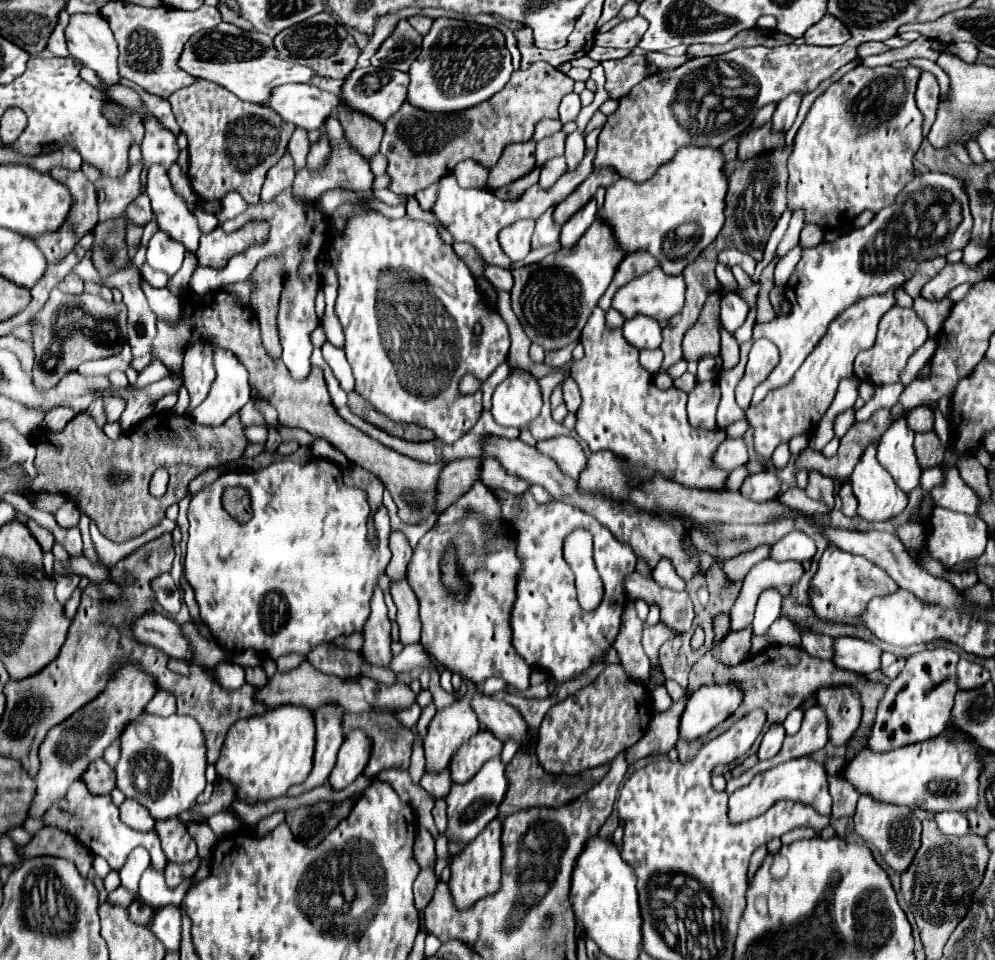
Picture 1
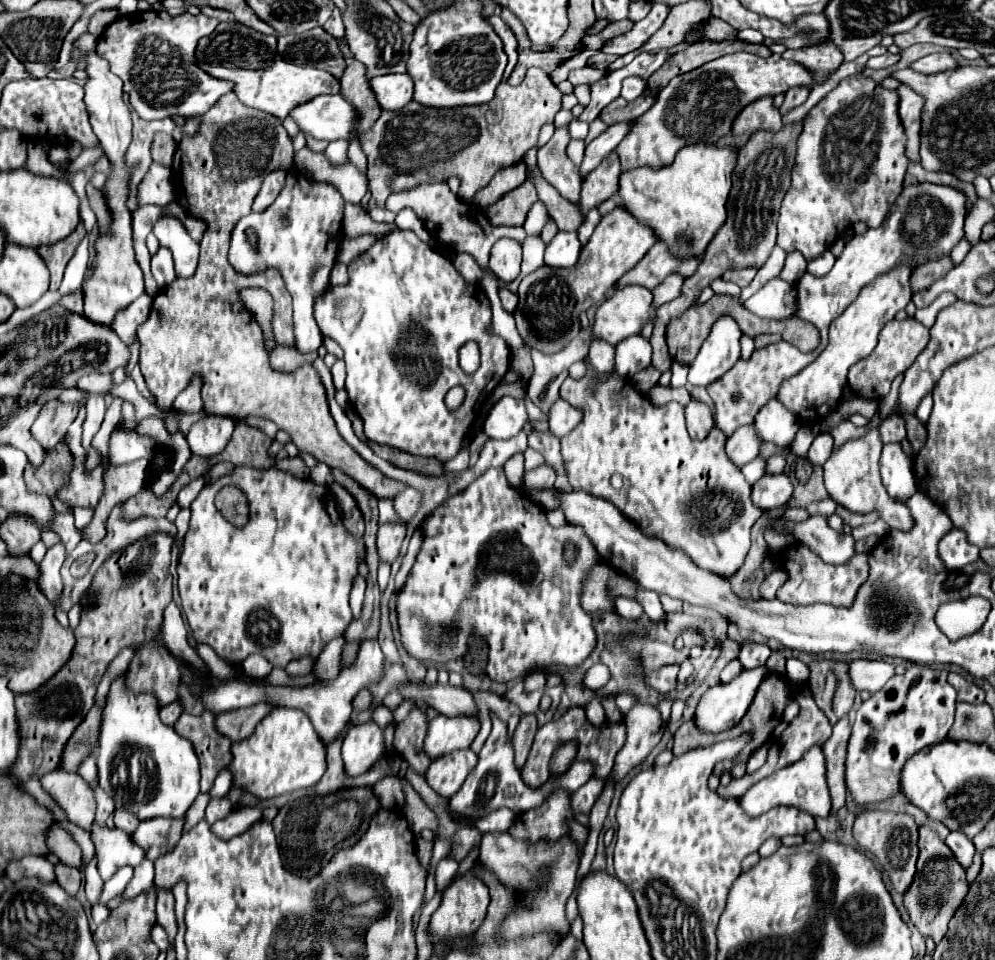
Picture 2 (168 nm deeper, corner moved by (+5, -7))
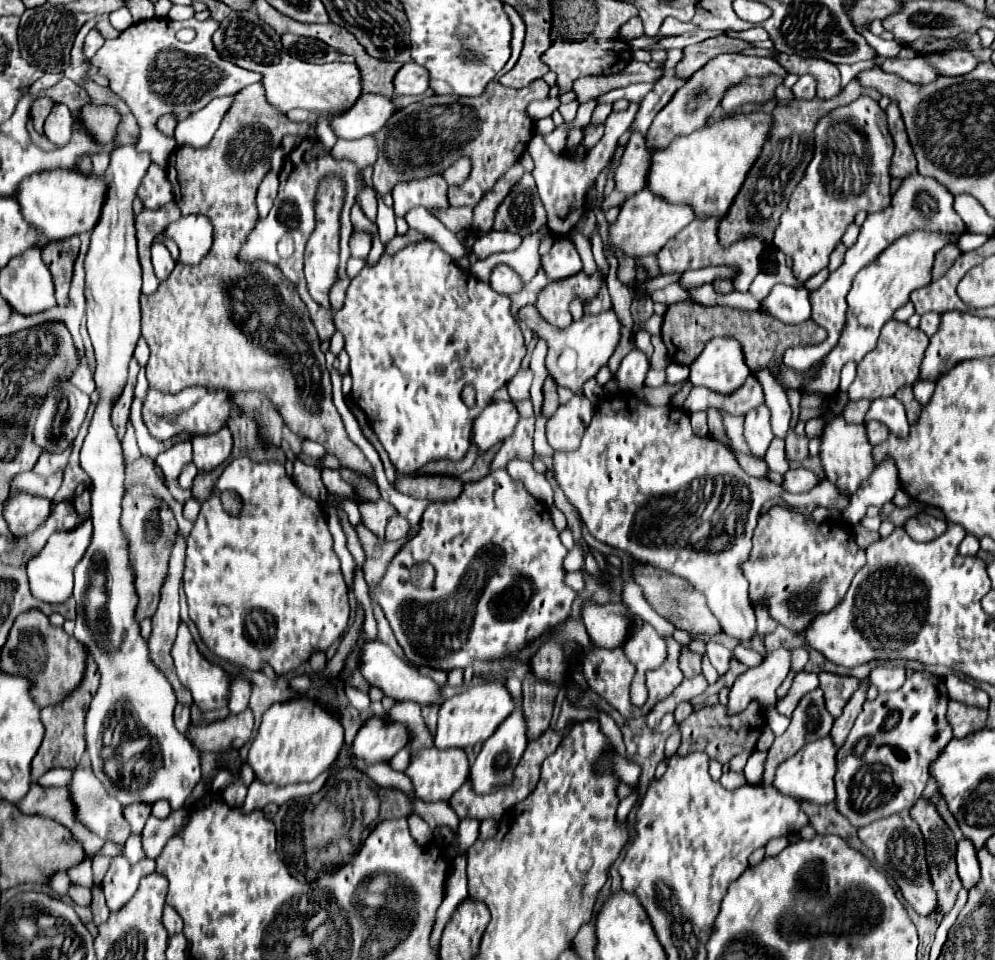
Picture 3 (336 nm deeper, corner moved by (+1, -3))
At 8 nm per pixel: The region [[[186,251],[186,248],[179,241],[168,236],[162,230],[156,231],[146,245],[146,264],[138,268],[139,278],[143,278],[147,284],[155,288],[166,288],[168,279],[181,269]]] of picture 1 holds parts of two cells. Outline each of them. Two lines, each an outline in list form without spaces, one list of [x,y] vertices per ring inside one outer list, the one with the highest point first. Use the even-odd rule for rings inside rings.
[[[158,230],[146,245],[146,264],[171,278],[181,269],[186,251],[183,244]]]
[[[148,264],[140,266],[140,268],[138,268],[138,274],[139,278],[143,278],[147,281],[147,284],[155,288],[166,288],[168,279],[170,279],[163,271],[152,269]]]

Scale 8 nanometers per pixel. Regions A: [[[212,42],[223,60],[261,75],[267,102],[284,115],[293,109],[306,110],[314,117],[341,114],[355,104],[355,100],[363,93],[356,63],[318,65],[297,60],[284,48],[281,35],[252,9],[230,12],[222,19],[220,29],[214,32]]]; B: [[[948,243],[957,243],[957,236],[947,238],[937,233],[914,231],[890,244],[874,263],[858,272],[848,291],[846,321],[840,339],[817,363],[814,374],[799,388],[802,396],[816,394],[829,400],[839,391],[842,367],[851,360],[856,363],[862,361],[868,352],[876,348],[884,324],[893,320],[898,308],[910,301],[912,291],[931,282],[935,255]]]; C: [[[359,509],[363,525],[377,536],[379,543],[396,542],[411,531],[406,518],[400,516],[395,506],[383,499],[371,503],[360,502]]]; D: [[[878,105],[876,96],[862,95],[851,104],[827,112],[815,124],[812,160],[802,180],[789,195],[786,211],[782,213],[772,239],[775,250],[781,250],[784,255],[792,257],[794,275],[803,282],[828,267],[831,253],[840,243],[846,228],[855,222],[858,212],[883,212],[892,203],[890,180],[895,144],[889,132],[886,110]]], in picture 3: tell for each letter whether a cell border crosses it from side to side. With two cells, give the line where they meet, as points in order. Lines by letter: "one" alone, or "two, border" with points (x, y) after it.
A: one
B: one
C: two, border (398, 515), (394, 515), (386, 523), (384, 528), (385, 540)
D: one

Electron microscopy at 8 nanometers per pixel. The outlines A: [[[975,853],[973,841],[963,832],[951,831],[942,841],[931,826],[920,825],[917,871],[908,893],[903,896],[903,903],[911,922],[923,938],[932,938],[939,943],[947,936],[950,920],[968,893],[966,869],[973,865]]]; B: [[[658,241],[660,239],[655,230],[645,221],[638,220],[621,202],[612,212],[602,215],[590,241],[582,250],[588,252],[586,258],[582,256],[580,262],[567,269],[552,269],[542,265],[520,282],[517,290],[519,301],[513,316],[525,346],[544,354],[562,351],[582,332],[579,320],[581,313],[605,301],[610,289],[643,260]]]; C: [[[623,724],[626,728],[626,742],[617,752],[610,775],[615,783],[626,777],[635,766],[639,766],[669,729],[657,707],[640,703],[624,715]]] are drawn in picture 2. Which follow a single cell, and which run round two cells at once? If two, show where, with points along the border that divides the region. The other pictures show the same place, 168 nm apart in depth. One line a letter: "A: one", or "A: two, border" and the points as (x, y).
A: two, border (945, 841), (944, 843), (953, 854), (953, 857), (965, 869)
B: one
C: one

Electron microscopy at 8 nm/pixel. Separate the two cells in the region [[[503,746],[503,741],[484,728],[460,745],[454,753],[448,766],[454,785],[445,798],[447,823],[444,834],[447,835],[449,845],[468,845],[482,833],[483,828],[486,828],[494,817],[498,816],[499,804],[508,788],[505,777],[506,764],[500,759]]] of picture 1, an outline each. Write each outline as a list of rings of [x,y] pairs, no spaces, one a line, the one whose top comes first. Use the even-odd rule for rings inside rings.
[[[486,728],[479,730],[454,753],[448,766],[453,784],[467,783],[490,759],[500,757],[504,742]]]
[[[500,757],[490,759],[481,767],[479,773],[475,774],[467,783],[454,784],[445,798],[447,804],[447,823],[444,832],[447,842],[456,846],[466,846],[474,841],[475,837],[482,833],[494,817],[498,816],[498,808],[507,792],[508,782],[505,777],[506,764]]]

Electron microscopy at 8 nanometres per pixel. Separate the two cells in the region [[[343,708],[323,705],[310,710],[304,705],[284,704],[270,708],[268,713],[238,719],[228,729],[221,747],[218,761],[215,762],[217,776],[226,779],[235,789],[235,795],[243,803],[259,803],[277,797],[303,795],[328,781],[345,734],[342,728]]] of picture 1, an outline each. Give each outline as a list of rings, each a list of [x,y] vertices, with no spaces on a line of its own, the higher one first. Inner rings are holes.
[[[284,704],[270,708],[265,714],[238,719],[228,729],[218,761],[214,764],[217,776],[229,781],[235,789],[237,799],[249,805],[286,796],[291,787],[304,783],[311,774],[316,744],[315,736],[314,712],[304,705]]]
[[[323,705],[314,710],[316,725],[315,752],[311,774],[304,783],[294,785],[287,791],[288,796],[298,797],[328,781],[345,734],[342,728],[343,708]]]

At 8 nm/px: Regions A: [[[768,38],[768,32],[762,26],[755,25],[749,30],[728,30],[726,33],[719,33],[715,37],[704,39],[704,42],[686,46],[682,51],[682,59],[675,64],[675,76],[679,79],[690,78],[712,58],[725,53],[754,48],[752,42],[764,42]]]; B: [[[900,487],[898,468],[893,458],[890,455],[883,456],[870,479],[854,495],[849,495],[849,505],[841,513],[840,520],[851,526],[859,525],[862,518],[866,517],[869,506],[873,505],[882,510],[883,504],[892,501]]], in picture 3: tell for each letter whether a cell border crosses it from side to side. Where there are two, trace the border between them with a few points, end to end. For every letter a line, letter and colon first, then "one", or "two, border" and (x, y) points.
A: two, border (725, 34), (738, 37), (751, 43)
B: one

